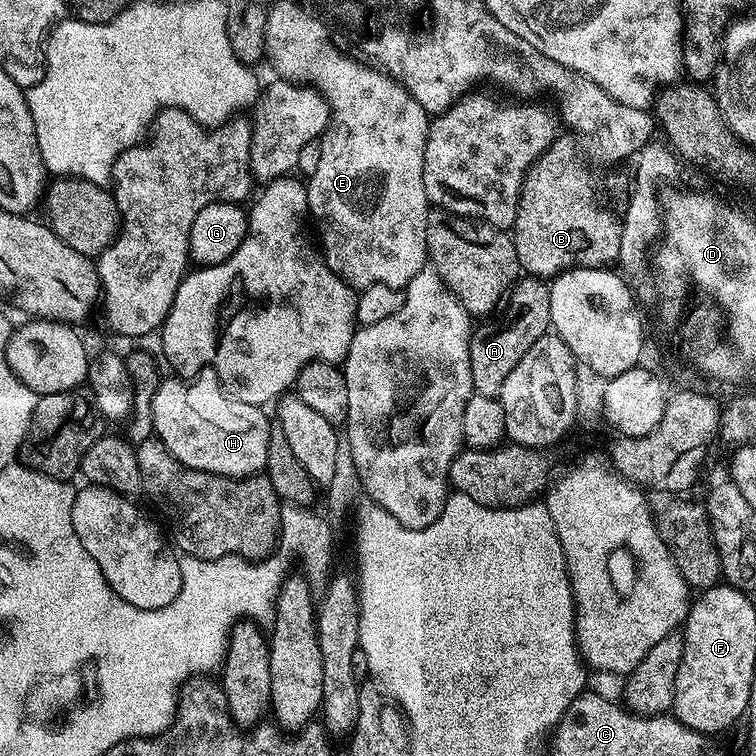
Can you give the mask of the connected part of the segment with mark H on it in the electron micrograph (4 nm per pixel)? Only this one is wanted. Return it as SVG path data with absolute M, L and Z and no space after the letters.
M209 366L191 378L161 379L152 403L152 426L154 435L186 466L219 476L255 476L264 472L266 450L270 446L270 416L259 404L242 402L229 394L216 377L215 368Z

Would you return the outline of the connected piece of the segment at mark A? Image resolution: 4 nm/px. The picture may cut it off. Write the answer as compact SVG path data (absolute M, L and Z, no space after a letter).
M540 278L517 280L512 291L508 293L499 315L491 322L477 323L473 327L472 336L468 339L473 393L477 396L499 397L510 370L514 370L514 366L522 362L522 354L526 354L526 350L530 350L530 346L534 346L538 338L545 336L551 326L548 284Z

